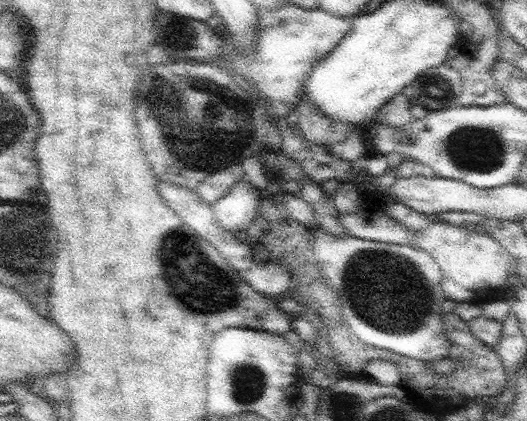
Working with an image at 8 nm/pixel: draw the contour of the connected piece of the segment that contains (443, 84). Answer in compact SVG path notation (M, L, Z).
M446 62L423 72L423 76L411 86L407 85L403 92L413 104L421 104L428 111L445 110L459 106L457 98L461 88L460 72Z

